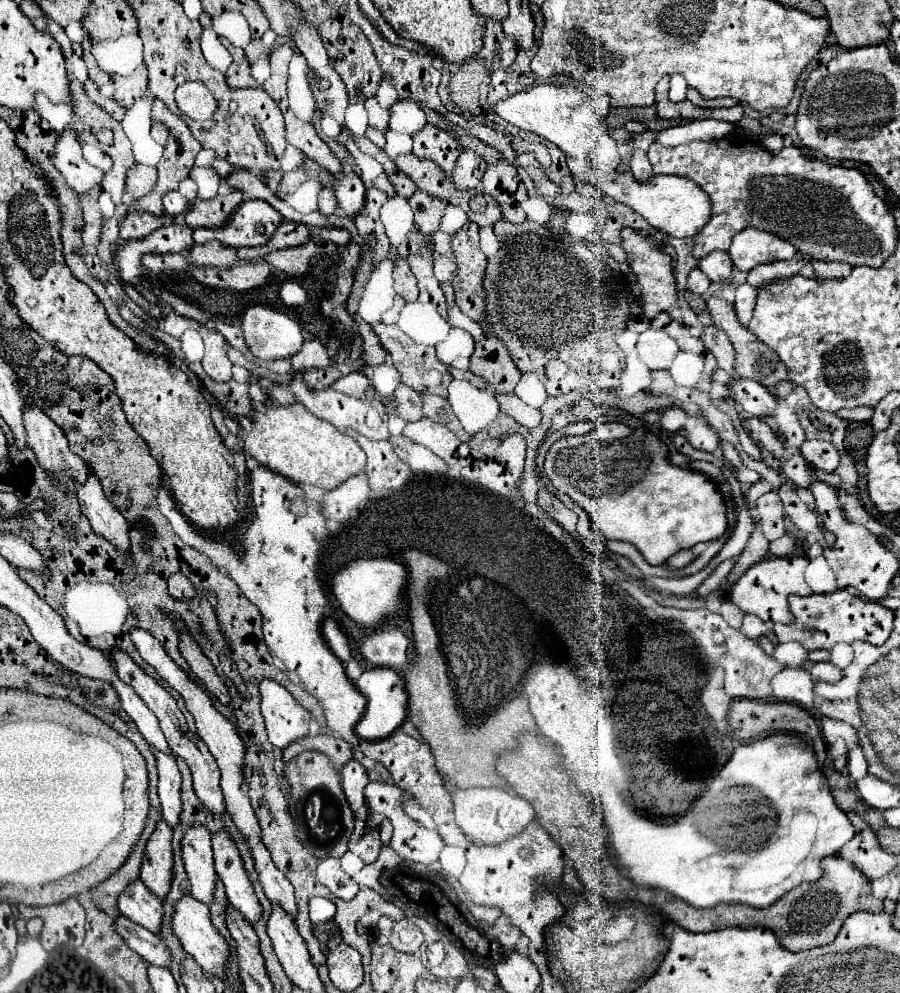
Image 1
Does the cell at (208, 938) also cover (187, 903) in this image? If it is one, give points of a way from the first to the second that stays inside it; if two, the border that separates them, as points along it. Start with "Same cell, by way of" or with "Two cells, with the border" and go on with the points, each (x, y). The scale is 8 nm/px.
Same cell, by way of (200, 938)

